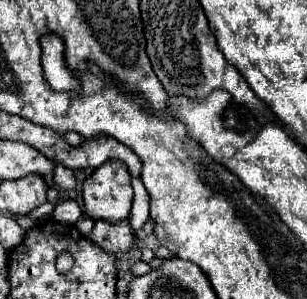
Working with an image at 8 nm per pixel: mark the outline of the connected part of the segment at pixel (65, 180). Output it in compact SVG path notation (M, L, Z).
M55 163L55 183L59 189L74 189L76 187L76 177L71 169Z

